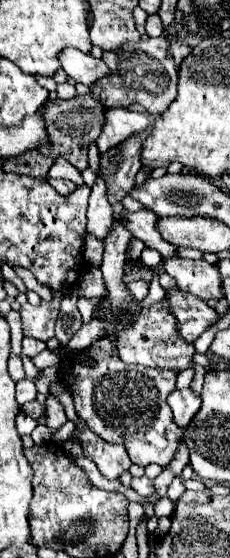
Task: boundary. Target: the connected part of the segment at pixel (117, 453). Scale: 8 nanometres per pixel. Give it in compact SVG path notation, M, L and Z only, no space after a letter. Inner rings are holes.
M76 427L76 435L78 435L78 445L82 447L84 455L98 465L100 473L106 479L110 479L110 481L118 479L124 471L130 469L132 461L122 445L106 443L102 439L98 439L90 429L84 431L84 429Z

